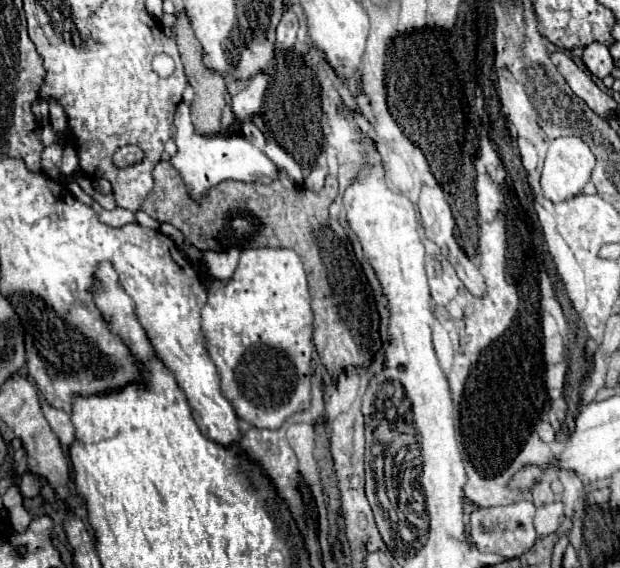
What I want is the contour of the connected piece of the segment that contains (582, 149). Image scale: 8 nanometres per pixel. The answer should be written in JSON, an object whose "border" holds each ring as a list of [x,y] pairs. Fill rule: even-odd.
{"border":[[[581,137],[555,139],[547,151],[547,157],[545,157],[545,163],[541,169],[541,189],[543,189],[545,199],[549,199],[553,203],[561,203],[561,201],[567,201],[575,195],[579,195],[591,177],[593,165],[595,165],[595,157]]]}

